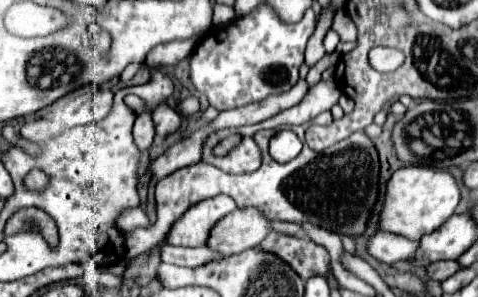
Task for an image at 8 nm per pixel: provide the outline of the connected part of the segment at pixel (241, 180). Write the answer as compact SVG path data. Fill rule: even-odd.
M263 130L253 136L255 144L261 150L263 162L251 174L227 174L211 164L197 162L175 170L167 178L159 180L155 186L155 202L157 202L157 222L151 230L135 228L125 234L125 260L133 260L141 252L147 252L155 246L155 242L163 242L171 224L195 202L205 198L225 194L231 196L239 208L253 206L269 220L285 220L285 222L311 222L321 228L359 236L365 232L369 210L377 198L377 180L379 180L379 158L373 142L363 134L355 132L349 138L325 148L323 152L311 150L303 142L303 150L291 162L279 164L269 156L269 138L273 130Z

